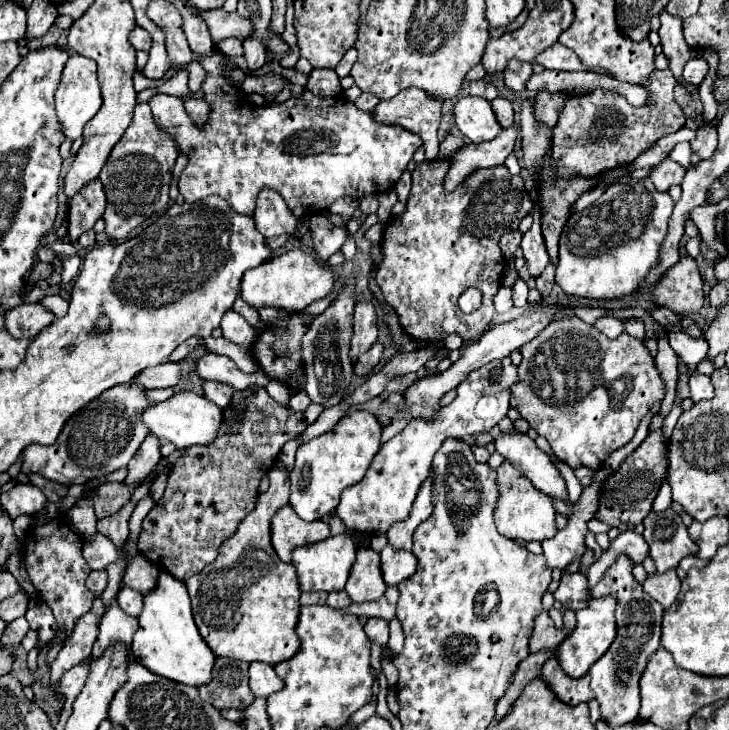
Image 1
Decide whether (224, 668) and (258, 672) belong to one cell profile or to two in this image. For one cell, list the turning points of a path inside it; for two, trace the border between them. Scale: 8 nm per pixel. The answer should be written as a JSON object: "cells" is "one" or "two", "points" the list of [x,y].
{"cells":"two","points":[[250,663],[248,669],[248,683],[252,695],[256,697]]}

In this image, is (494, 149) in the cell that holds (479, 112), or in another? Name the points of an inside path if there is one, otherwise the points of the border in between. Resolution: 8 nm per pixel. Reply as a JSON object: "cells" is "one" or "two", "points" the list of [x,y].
{"cells":"two","points":[[467,142],[478,144],[481,142],[488,142],[489,140],[494,140],[495,138],[497,138],[497,136],[499,136],[499,134],[504,129]]}

